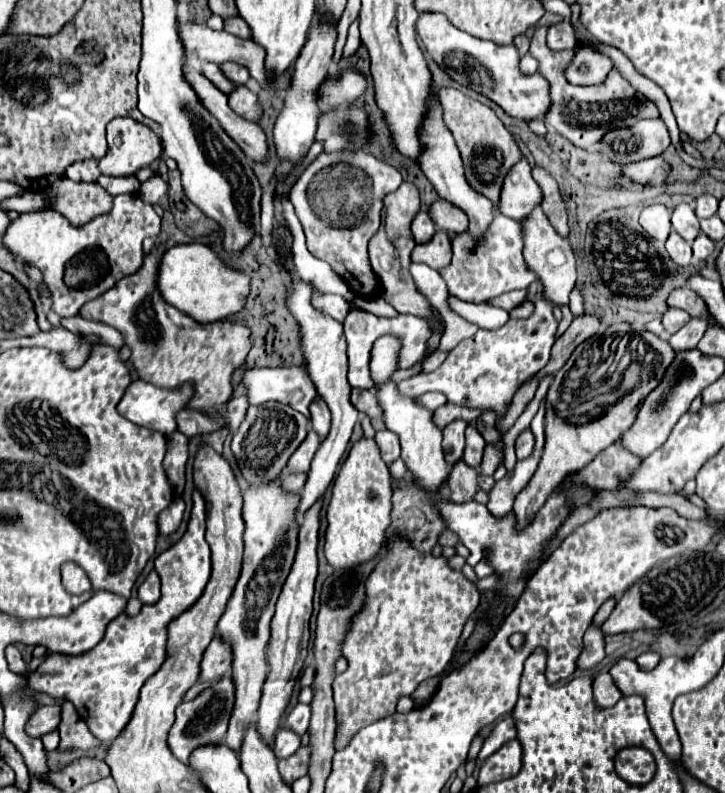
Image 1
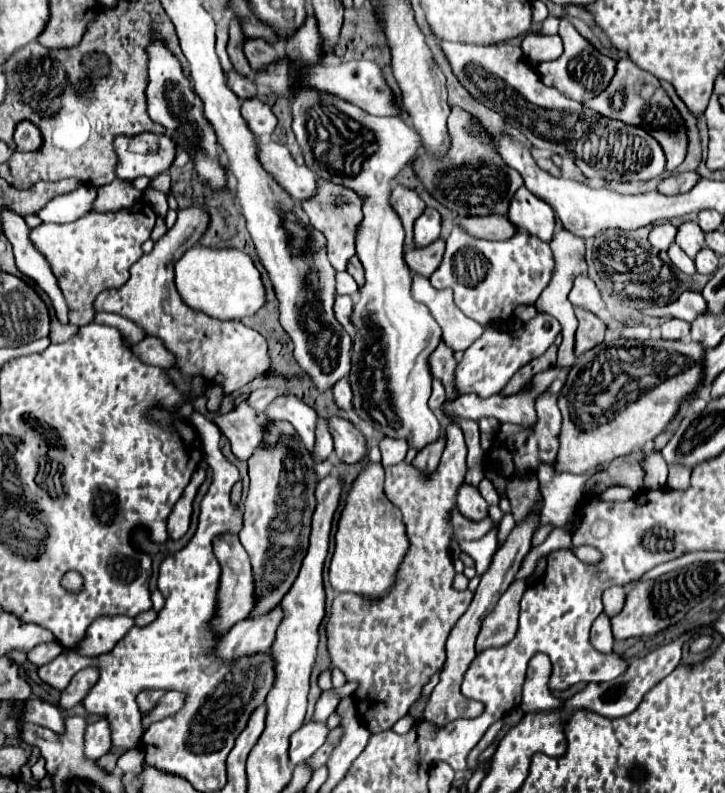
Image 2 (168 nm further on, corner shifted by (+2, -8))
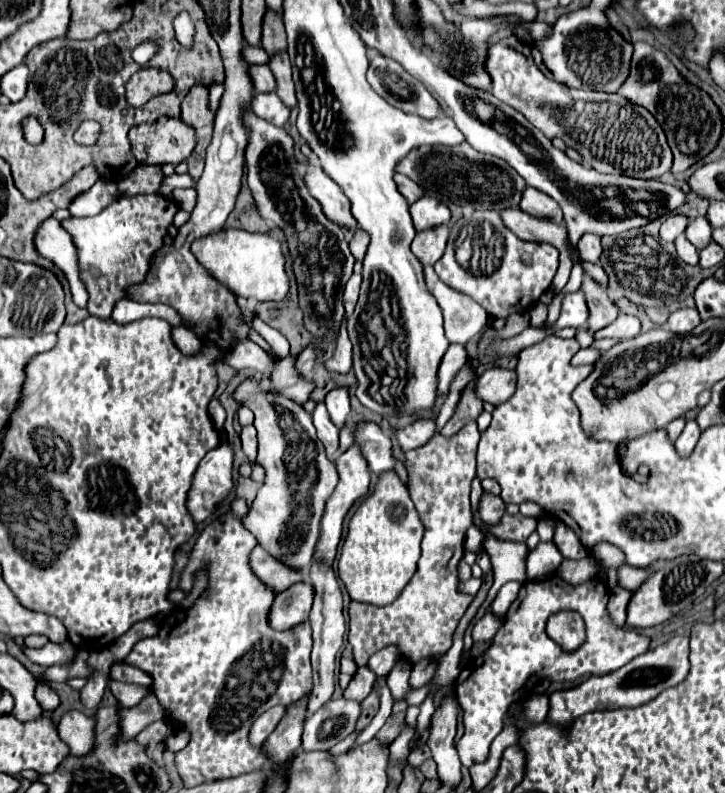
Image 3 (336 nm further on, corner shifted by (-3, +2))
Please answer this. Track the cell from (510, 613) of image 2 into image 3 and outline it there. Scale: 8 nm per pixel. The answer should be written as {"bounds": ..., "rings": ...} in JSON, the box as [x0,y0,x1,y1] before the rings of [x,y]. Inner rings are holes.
{"bounds":[470,611,502,643],"rings":[[[486,611],[486,615],[482,619],[478,619],[476,625],[472,627],[472,633],[470,633],[472,635],[472,641],[474,643],[490,641],[496,635],[496,631],[500,629],[500,625],[502,625],[502,619],[494,617],[490,611]]]}

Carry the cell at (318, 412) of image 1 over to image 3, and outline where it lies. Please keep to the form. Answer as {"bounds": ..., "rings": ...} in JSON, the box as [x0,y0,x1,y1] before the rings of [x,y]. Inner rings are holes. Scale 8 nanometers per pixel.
{"bounds":[356,423,396,475],"rings":[[[360,423],[358,425],[356,445],[362,447],[362,453],[370,465],[372,473],[382,475],[384,471],[396,469],[390,437],[376,423]]]}

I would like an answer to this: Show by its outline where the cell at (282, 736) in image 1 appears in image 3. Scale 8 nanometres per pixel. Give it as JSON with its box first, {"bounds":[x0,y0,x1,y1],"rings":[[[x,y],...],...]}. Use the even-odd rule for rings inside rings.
{"bounds":[302,699,360,751],"rings":[[[332,699],[310,715],[304,723],[302,749],[304,751],[328,751],[338,741],[354,733],[360,717],[360,701]]]}

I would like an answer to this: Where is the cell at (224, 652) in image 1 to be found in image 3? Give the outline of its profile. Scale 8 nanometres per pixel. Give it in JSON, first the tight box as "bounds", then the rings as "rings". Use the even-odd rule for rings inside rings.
{"bounds":[268,583,314,631],"rings":[[[296,583],[286,591],[278,593],[268,619],[276,631],[286,631],[308,619],[312,603],[314,603],[312,583]]]}

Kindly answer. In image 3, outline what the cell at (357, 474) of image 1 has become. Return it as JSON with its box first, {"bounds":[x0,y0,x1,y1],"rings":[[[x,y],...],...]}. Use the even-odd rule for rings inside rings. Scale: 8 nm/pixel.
{"bounds":[338,473,424,605],"rings":[[[384,473],[374,493],[360,503],[348,523],[348,535],[342,545],[338,575],[352,601],[370,605],[390,605],[406,587],[416,571],[424,527],[416,507],[396,473]]]}

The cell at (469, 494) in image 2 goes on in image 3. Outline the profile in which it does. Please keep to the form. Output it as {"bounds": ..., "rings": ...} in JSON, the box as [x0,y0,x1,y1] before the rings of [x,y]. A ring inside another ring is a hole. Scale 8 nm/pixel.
{"bounds":[480,493,506,525],"rings":[[[490,493],[482,495],[482,501],[480,501],[480,519],[486,525],[500,523],[504,513],[506,513],[506,505],[504,505],[504,501],[500,497],[490,495]]]}

